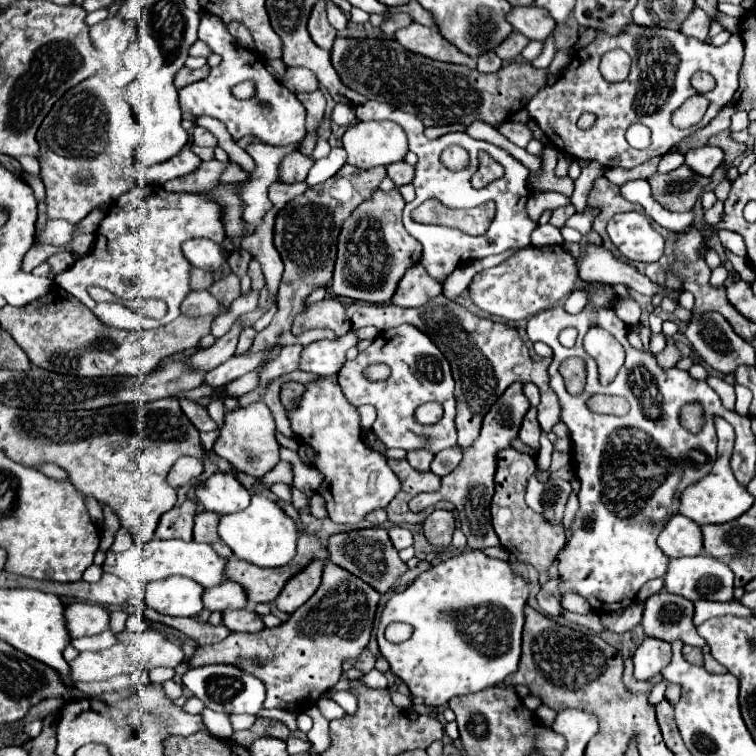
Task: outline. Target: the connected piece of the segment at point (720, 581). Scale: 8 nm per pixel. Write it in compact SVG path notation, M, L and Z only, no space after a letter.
M707 555L671 559L669 567L667 567L667 573L665 573L665 589L669 593L681 595L689 601L697 601L697 599L731 601L733 599L733 571L727 567L725 561L711 559Z

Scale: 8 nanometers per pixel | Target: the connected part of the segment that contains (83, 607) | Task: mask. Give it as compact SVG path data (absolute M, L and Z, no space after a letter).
M73 603L65 607L65 627L71 639L97 635L109 629L109 613L101 605Z

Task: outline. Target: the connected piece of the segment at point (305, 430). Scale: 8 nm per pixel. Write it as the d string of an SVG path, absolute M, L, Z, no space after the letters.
M327 377L317 383L307 383L307 391L295 411L289 413L291 427L299 441L305 441L317 453L317 469L325 475L319 493L325 497L329 517L341 525L355 525L373 509L387 507L387 503L401 489L399 479L391 471L386 459L375 459L375 451L361 441L361 425L355 407L345 399L337 377Z

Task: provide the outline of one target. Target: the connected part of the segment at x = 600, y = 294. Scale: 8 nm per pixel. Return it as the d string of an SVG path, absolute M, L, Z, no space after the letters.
M545 245L545 247L525 247L513 253L509 259L499 263L497 267L479 271L471 285L469 295L473 303L487 311L489 315L497 315L509 321L521 321L537 315L545 307L555 307L561 299L571 295L575 289L585 289L589 293L589 305L595 309L609 309L609 305L619 299L617 291L609 283L585 283L579 277L577 261L563 245Z

